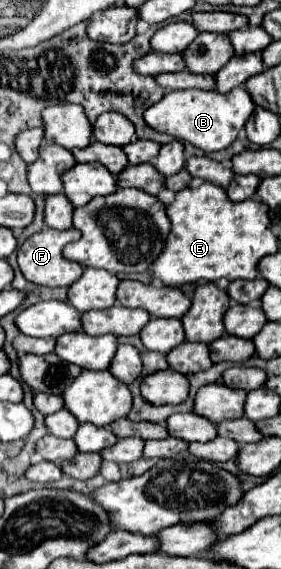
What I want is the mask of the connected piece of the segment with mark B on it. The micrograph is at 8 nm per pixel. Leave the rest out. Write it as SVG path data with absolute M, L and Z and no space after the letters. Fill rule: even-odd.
M242 86L230 90L228 94L220 94L216 90L174 90L164 94L160 102L144 112L144 122L156 132L164 132L182 142L190 142L204 152L218 152L228 148L236 140L238 132L244 128L252 112L254 102Z

